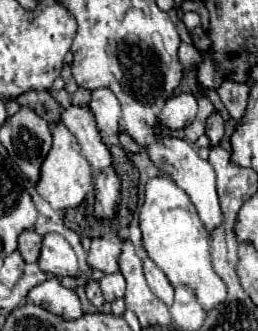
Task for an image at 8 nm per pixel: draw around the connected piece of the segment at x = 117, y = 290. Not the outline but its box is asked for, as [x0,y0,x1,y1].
[100,272,126,302]

